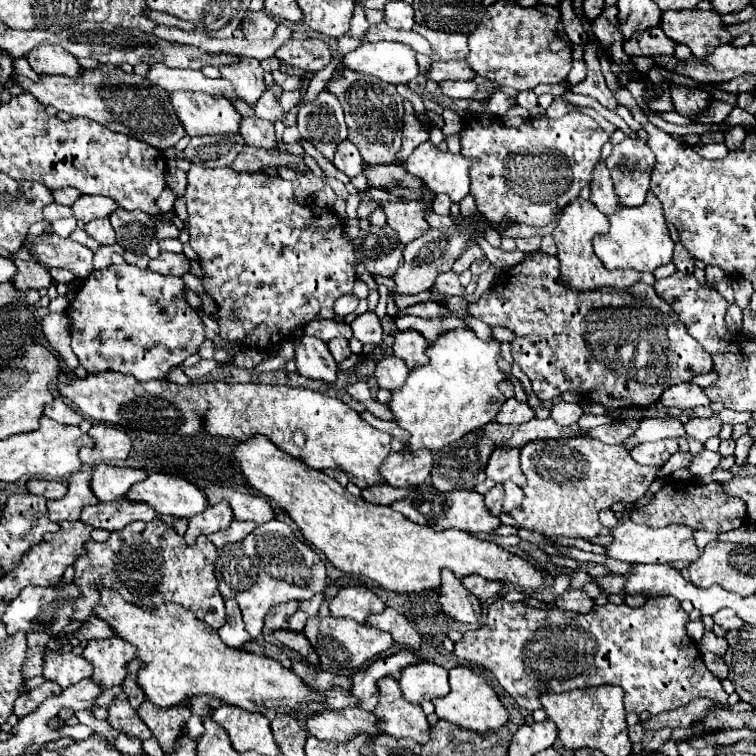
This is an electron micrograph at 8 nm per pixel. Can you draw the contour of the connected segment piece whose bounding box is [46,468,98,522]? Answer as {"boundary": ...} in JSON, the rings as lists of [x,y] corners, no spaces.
{"boundary":[[[84,468],[82,472],[76,472],[70,476],[70,484],[68,484],[68,492],[62,500],[48,500],[48,514],[52,522],[60,522],[60,520],[78,520],[80,510],[88,504],[98,504],[88,488],[88,476],[90,476],[92,468]]]}

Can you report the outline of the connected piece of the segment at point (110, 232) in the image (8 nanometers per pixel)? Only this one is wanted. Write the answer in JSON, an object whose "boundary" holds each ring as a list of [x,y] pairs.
{"boundary":[[[100,218],[100,220],[92,220],[86,224],[84,228],[88,232],[88,236],[92,236],[96,242],[100,242],[102,246],[104,244],[114,244],[116,238],[114,238],[114,228],[110,224],[108,218]]]}

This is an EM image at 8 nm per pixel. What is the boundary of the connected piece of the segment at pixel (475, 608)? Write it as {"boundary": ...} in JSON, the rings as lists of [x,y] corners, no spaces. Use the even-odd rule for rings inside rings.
{"boundary":[[[442,570],[442,584],[436,588],[438,600],[442,610],[464,624],[480,624],[482,622],[482,610],[480,600],[468,592],[460,580],[456,580],[454,572]]]}

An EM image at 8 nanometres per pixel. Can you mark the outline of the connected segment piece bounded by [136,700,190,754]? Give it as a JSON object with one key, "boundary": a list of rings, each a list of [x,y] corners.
{"boundary":[[[144,700],[142,706],[136,710],[136,714],[150,728],[150,732],[162,746],[164,754],[172,752],[176,738],[182,734],[184,722],[190,718],[190,710],[186,706],[160,708],[150,700]]]}

